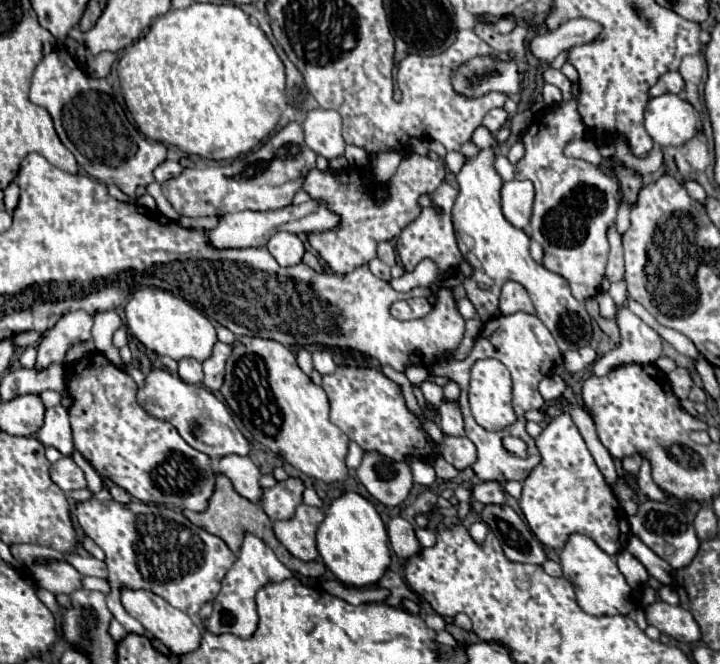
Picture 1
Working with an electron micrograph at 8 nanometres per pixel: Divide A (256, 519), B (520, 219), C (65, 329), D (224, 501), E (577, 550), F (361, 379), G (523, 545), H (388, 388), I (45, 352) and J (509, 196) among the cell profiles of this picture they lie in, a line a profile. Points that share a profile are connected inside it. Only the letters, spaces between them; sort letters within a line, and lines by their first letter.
A D
B J
C I
E
F H
G

